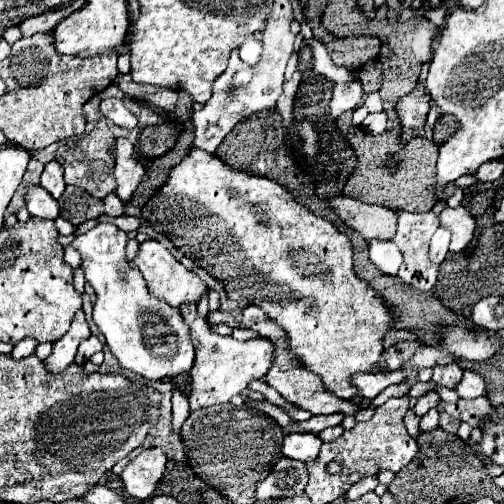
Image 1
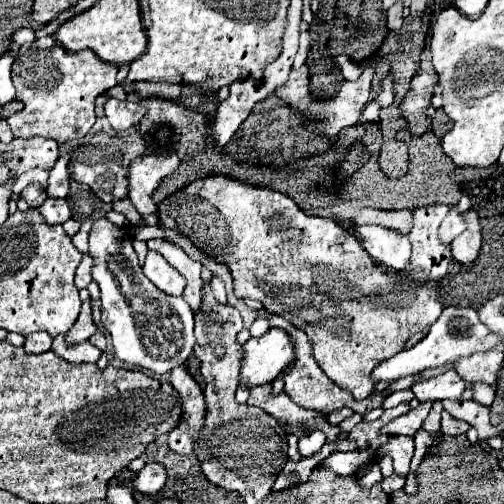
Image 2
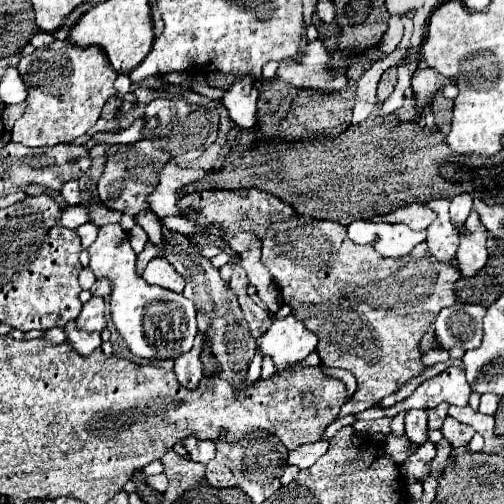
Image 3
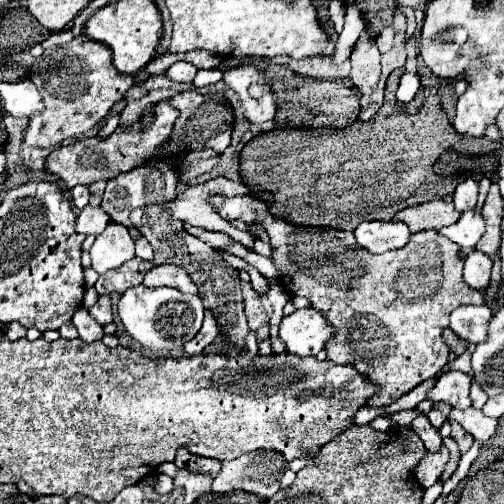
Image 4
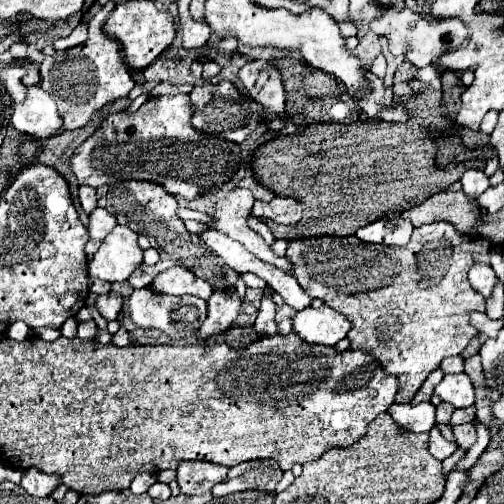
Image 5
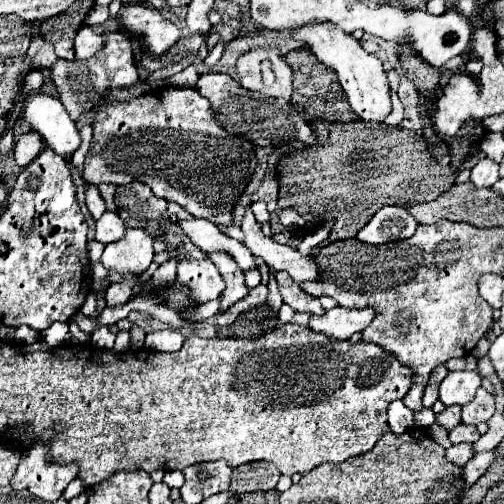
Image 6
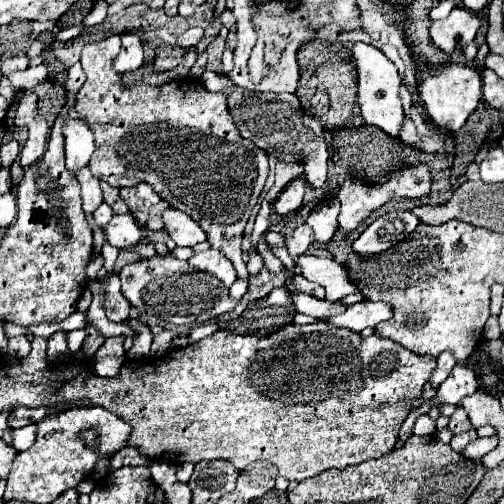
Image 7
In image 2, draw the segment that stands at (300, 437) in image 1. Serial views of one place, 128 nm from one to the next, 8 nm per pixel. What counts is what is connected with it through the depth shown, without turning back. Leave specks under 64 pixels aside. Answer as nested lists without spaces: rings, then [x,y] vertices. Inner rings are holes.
[[[312,432],[308,436],[302,436],[298,440],[298,452],[302,458],[310,458],[317,452],[320,452],[322,445],[326,442],[326,434],[322,432]],[[333,452],[324,459],[320,464],[324,464],[324,468],[332,470],[334,474],[340,476],[348,476],[352,472],[358,472],[361,466],[370,462],[370,455],[367,452]]]

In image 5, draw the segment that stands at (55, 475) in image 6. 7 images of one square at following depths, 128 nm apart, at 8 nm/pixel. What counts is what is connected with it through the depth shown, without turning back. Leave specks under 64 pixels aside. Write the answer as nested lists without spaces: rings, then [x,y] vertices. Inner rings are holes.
[[[30,468],[24,470],[20,486],[32,496],[50,496],[50,492],[58,486],[58,478],[52,474],[44,474],[36,468]]]

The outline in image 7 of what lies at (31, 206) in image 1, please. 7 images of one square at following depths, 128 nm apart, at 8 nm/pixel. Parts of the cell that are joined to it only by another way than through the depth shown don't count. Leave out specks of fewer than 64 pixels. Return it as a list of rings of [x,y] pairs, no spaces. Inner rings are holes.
[[[130,214],[112,216],[112,220],[104,226],[104,236],[112,246],[120,250],[128,248],[130,244],[136,244],[136,240],[142,237],[149,237],[155,243],[165,243],[170,237],[164,229],[152,231],[147,228],[145,230],[138,228]]]

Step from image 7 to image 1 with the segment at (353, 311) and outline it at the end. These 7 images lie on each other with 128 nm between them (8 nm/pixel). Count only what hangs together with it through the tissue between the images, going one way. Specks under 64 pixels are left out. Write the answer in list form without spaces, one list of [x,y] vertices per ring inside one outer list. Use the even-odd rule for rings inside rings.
[[[196,306],[186,308],[184,320],[190,328],[190,340],[196,350],[196,362],[190,370],[190,392],[188,392],[188,402],[190,402],[190,412],[216,406],[216,404],[226,404],[234,394],[240,394],[252,378],[262,378],[270,364],[272,364],[272,352],[274,346],[266,338],[254,338],[254,340],[234,340],[232,336],[218,336],[210,332],[210,326],[206,318],[200,318],[196,314]]]

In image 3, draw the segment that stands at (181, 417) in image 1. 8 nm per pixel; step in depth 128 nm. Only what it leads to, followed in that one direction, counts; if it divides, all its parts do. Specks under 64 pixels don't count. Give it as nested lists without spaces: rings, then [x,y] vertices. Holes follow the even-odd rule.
[[[202,334],[196,336],[194,340],[194,348],[190,352],[186,352],[184,356],[174,360],[174,374],[178,378],[178,382],[188,388],[188,390],[196,390],[200,380],[202,380],[202,362],[200,362],[200,352],[202,352],[202,344],[204,338]],[[188,436],[188,438],[174,444],[174,452],[188,458],[188,460],[206,464],[208,460],[214,458],[216,448],[214,448],[212,440],[196,440],[194,436]]]

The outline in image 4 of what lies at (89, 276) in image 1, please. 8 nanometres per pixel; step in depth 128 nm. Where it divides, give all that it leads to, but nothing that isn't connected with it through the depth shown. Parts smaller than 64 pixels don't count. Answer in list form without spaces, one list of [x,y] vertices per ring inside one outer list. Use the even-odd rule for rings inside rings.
[[[108,224],[106,230],[96,238],[90,248],[92,268],[98,274],[104,274],[112,268],[120,268],[126,260],[134,258],[134,240],[128,234],[128,228],[122,224]],[[128,288],[118,302],[118,314],[126,332],[148,352],[170,352],[190,342],[204,318],[202,302],[196,294],[182,294],[172,288]]]

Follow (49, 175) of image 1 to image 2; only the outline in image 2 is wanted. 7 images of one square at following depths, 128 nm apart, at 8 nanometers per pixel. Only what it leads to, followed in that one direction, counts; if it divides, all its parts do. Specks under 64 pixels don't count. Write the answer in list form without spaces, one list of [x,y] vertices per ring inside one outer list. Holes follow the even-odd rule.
[[[76,147],[71,148],[71,151],[65,153],[58,158],[56,166],[50,170],[48,176],[48,188],[46,194],[52,198],[64,198],[68,194],[68,186],[70,186],[70,176],[68,176],[68,162],[70,154],[76,150]]]

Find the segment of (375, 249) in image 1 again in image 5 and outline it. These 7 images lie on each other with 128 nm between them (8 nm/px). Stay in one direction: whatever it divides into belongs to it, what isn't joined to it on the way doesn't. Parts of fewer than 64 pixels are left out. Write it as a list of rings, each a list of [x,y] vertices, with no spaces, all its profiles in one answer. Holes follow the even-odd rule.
[[[400,214],[384,216],[384,220],[376,220],[364,228],[358,228],[356,236],[362,242],[384,244],[384,246],[404,246],[410,240],[414,226],[402,218]]]

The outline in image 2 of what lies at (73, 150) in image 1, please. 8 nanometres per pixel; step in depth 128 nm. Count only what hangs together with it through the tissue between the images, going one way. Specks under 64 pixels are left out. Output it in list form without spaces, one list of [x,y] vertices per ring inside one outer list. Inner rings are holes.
[[[134,130],[126,136],[108,136],[106,132],[96,132],[70,154],[70,178],[88,184],[102,202],[112,202],[126,198],[126,168],[132,158],[146,152],[146,140]]]

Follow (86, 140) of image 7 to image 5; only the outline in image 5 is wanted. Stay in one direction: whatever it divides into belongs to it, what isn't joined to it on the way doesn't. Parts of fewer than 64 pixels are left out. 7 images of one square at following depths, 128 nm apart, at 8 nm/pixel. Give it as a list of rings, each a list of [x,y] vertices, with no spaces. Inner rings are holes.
[[[14,80],[6,82],[6,92],[12,98],[10,122],[18,132],[26,132],[36,138],[48,138],[58,132],[60,116],[56,102],[38,84],[24,86],[20,80]]]

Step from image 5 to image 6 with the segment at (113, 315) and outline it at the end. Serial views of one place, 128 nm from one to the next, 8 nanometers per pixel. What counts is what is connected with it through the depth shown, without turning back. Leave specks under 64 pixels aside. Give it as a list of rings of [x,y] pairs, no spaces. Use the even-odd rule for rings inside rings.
[[[132,276],[132,278],[124,278],[124,280],[118,282],[118,284],[110,284],[110,286],[106,288],[106,294],[104,294],[106,306],[110,306],[110,308],[114,308],[114,306],[124,306],[124,304],[130,300],[130,296],[132,296],[132,284],[134,284],[136,280],[138,280],[138,278]]]

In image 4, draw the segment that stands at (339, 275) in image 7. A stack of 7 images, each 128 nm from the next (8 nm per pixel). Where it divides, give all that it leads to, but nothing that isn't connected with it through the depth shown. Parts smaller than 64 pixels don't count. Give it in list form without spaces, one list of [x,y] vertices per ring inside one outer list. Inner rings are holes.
[[[216,176],[204,184],[188,184],[188,188],[184,188],[184,192],[176,194],[176,198],[168,204],[168,208],[170,208],[172,216],[176,216],[182,222],[188,222],[188,224],[204,228],[204,230],[228,234],[232,240],[250,248],[254,244],[254,236],[232,228],[230,222],[224,222],[214,212],[214,208],[208,204],[208,198],[214,194],[238,196],[238,194],[248,194],[248,188],[244,188],[244,184],[240,184],[240,182],[228,180],[224,176]]]

